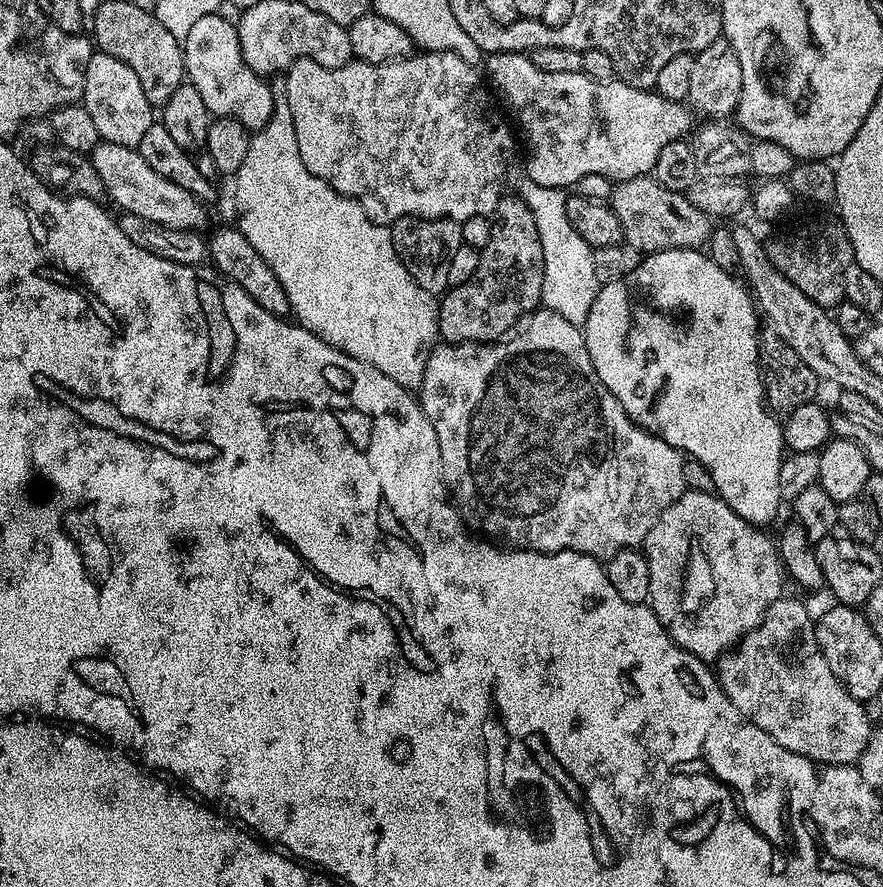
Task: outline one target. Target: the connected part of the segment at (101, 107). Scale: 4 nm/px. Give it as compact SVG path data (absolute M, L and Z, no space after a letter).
M93 51L86 62L86 74L82 78L80 108L90 118L90 126L98 130L101 141L109 148L135 149L142 130L146 130L150 113L142 86L122 62L114 62L105 52Z

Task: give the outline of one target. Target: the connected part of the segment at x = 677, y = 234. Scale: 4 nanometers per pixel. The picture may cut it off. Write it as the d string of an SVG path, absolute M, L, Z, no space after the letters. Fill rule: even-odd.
M655 175L617 183L614 207L620 212L631 251L640 252L641 257L659 252L707 253L718 231L717 221L698 214L677 189L667 188Z

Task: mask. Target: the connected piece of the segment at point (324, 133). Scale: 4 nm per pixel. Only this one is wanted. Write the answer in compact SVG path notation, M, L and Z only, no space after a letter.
M433 45L433 46L414 46L414 47L411 47L411 48L408 48L408 49L405 49L405 50L401 50L401 51L399 51L399 52L397 52L397 53L396 53L396 55L394 55L394 56L391 56L391 57L390 57L390 58L386 58L386 59L385 59L385 60L357 60L357 59L355 59L355 58L349 58L349 59L347 59L347 60L345 60L345 61L344 61L344 63L343 63L343 64L339 64L339 66L337 66L337 67L336 67L336 68L319 68L319 67L318 67L318 66L314 66L314 65L313 65L313 64L307 64L307 63L298 63L298 64L296 64L296 66L295 66L295 68L294 68L294 69L293 69L293 71L292 71L292 72L291 72L291 74L290 74L290 75L288 75L288 79L287 79L287 81L286 81L286 87L287 87L287 89L288 89L288 105L290 105L290 107L292 107L292 121L293 121L293 122L294 122L294 126L295 126L295 127L296 127L296 145L297 145L297 146L298 146L298 154L299 154L299 155L300 155L300 157L301 157L301 158L302 158L302 162L303 162L303 163L304 163L304 165L305 165L305 166L307 166L307 168L308 168L308 169L310 169L310 170L311 170L311 171L312 171L312 172L317 172L317 174L318 174L318 175L320 175L320 176L321 176L321 177L322 177L322 178L326 178L326 182L330 182L330 186L334 186L334 187L335 187L335 188L337 188L337 189L338 189L338 191L340 191L340 192L341 192L341 193L342 193L342 194L346 194L346 195L347 195L347 196L349 196L349 197L350 197L350 198L354 198L354 202L358 202L358 210L362 210L362 214L363 214L363 215L364 215L364 221L366 221L366 223L367 223L367 224L370 224L370 225L373 225L373 226L388 226L388 225L391 225L391 223L392 223L392 221L394 221L394 220L397 220L397 219L398 219L398 218L402 218L402 217L403 217L403 216L413 216L413 217L414 217L414 218L434 218L434 219L435 219L435 220L459 220L459 221L461 221L461 220L465 220L465 219L466 219L466 218L474 218L474 214L482 214L482 215L483 215L483 216L487 216L487 215L488 215L488 213L490 213L490 212L492 212L492 211L493 211L493 210L494 210L494 206L498 206L498 198L502 198L502 194L506 194L506 193L507 193L507 192L511 192L511 191L513 191L513 189L515 189L515 188L516 188L516 187L517 187L517 185L519 185L519 182L520 182L520 178L521 178L521 175L522 175L522 164L521 164L521 161L520 161L520 160L519 160L519 159L518 159L518 152L517 152L517 156L516 156L516 144L517 144L517 148L518 148L518 136L517 136L517 133L516 133L516 132L515 132L515 131L514 131L514 128L513 128L513 125L512 125L512 124L511 124L511 123L510 123L510 120L509 120L509 117L508 117L508 116L507 116L507 115L505 115L505 113L504 113L504 112L503 112L503 111L501 111L501 109L500 109L500 108L499 108L499 107L498 107L498 104L497 104L497 101L496 101L496 100L495 100L495 99L494 99L494 96L493 96L493 93L492 93L492 92L491 92L491 91L490 91L490 84L489 84L489 81L488 81L488 80L487 80L487 79L486 79L486 76L485 76L485 73L484 73L484 72L483 72L483 71L481 71L481 69L480 69L480 72L479 72L479 70L478 70L478 69L476 69L476 68L475 68L475 66L474 66L474 65L472 65L472 63L473 63L473 61L472 61L472 60L471 60L471 59L469 59L469 57L466 57L466 56L463 56L463 55L462 55L462 53L460 53L460 52L458 52L458 51L454 51L454 50L453 50L453 49L452 49L452 48L450 48L450 47L446 47L446 46L444 46L444 45Z

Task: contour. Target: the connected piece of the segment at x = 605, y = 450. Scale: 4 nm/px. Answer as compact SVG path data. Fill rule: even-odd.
M536 306L531 309L532 312L528 316L528 321L517 330L513 336L501 335L499 338L477 338L475 340L454 340L449 339L448 344L440 344L437 348L432 348L428 352L428 357L424 361L419 361L418 369L414 374L413 395L418 402L418 406L422 410L422 414L426 418L426 422L430 422L430 430L434 432L434 438L438 442L438 470L440 471L440 481L444 484L445 489L450 493L451 499L454 501L455 507L459 508L460 516L464 519L464 524L475 535L479 536L486 544L491 544L493 548L507 550L509 552L564 552L567 548L575 552L589 552L601 558L612 556L618 550L626 550L627 548L636 548L640 543L640 539L646 534L646 530L650 530L650 522L654 522L654 518L658 518L658 514L662 514L662 510L666 506L670 506L670 502L674 502L674 498L678 498L678 494L685 489L682 482L682 456L677 449L667 448L664 444L659 444L657 440L645 440L639 436L630 426L630 422L626 420L622 414L622 410L618 406L618 402L613 396L607 392L602 386L602 382L598 382L598 378L594 374L594 370L590 370L590 362L586 362L586 350L582 350L582 334L580 333L579 323L569 313L562 310L554 310L553 308L545 308Z

